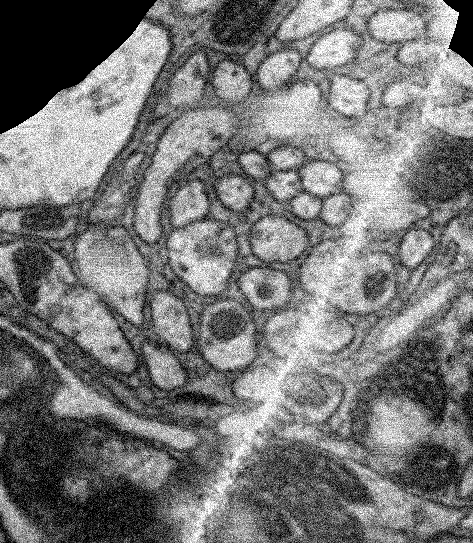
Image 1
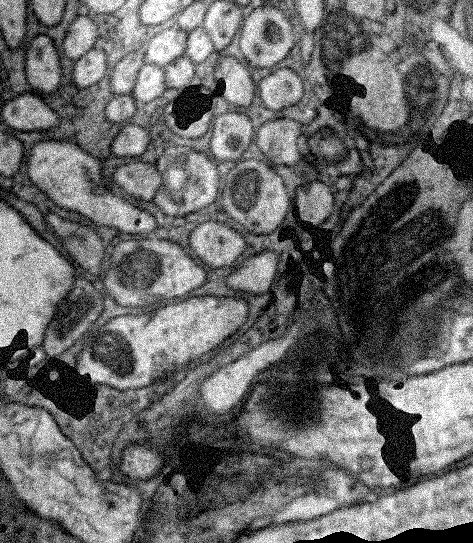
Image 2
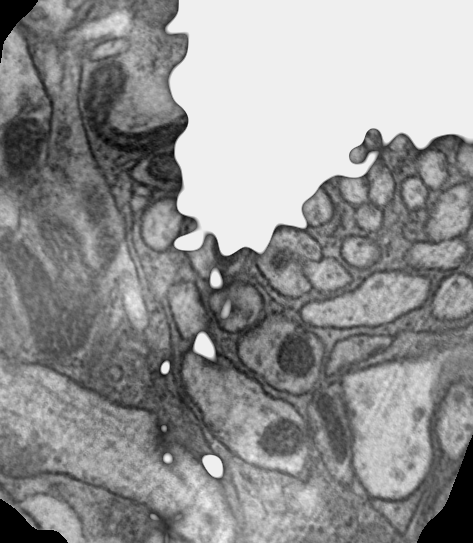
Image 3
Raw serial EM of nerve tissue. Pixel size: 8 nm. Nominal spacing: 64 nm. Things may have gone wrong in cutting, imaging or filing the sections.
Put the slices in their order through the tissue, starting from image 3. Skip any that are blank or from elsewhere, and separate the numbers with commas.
3, 2, 1

